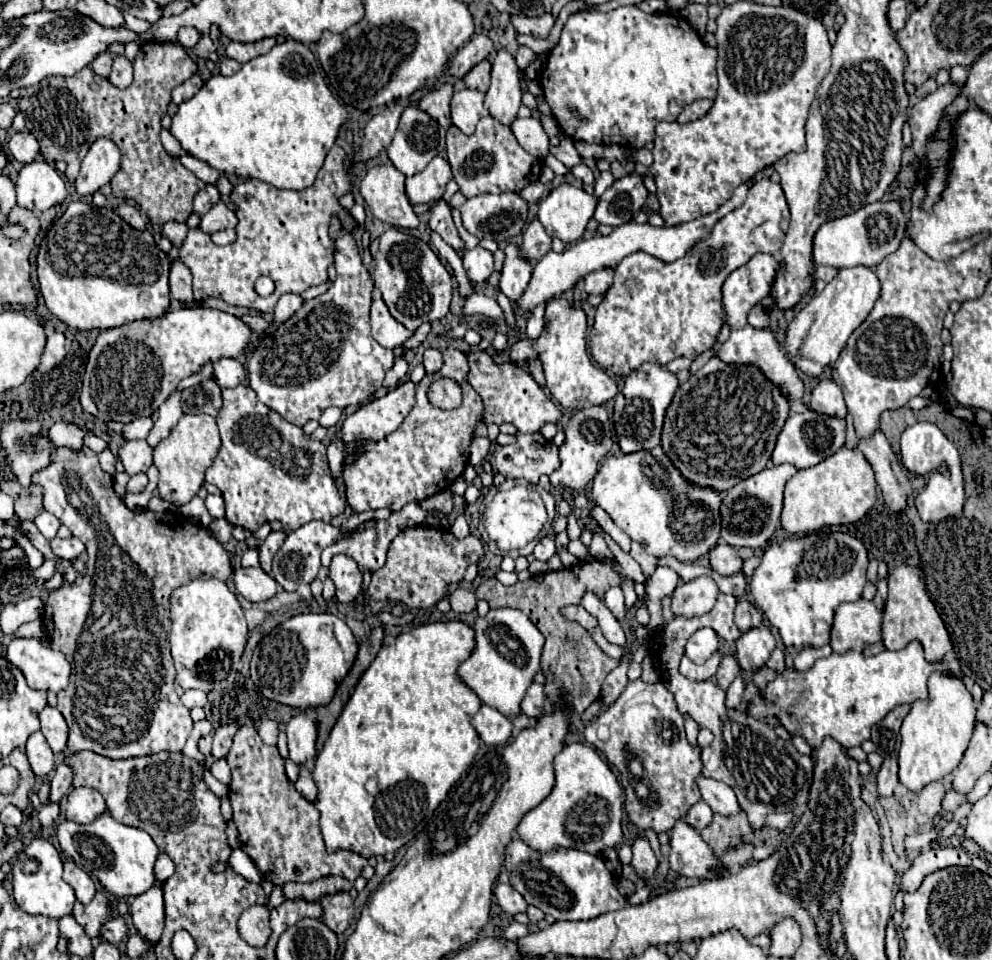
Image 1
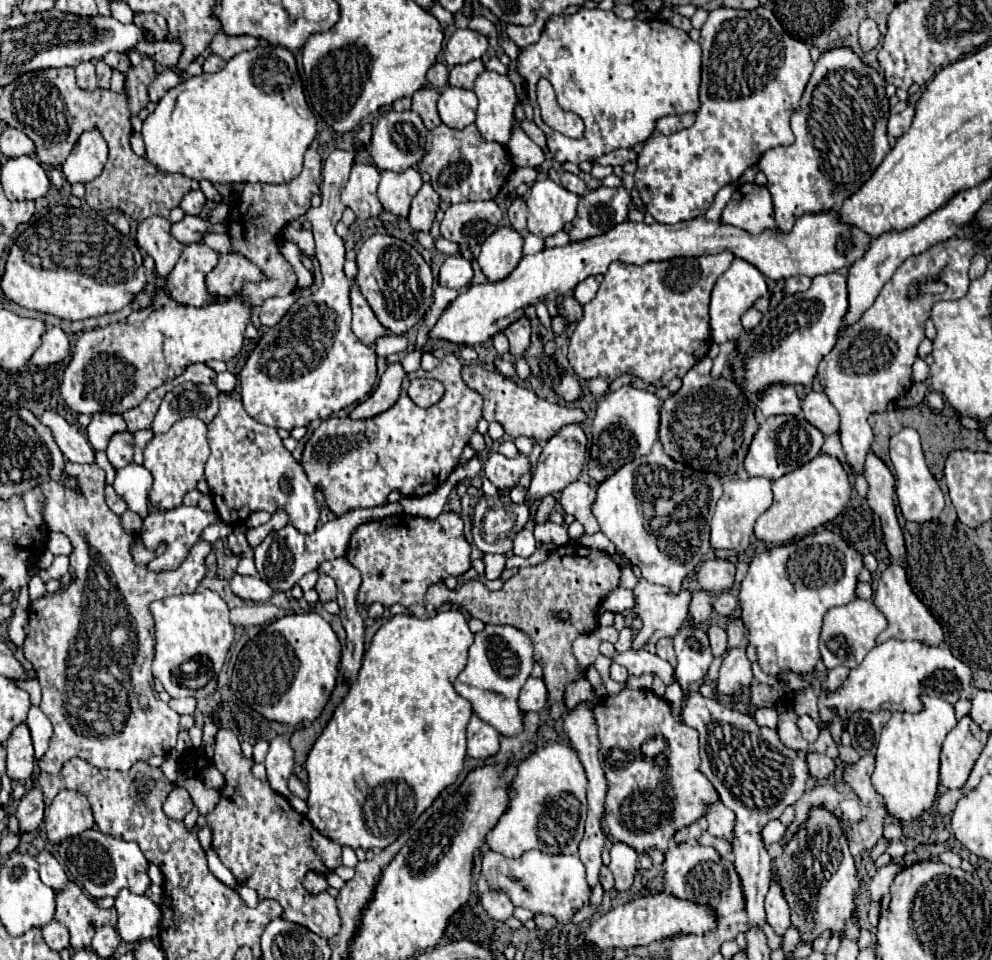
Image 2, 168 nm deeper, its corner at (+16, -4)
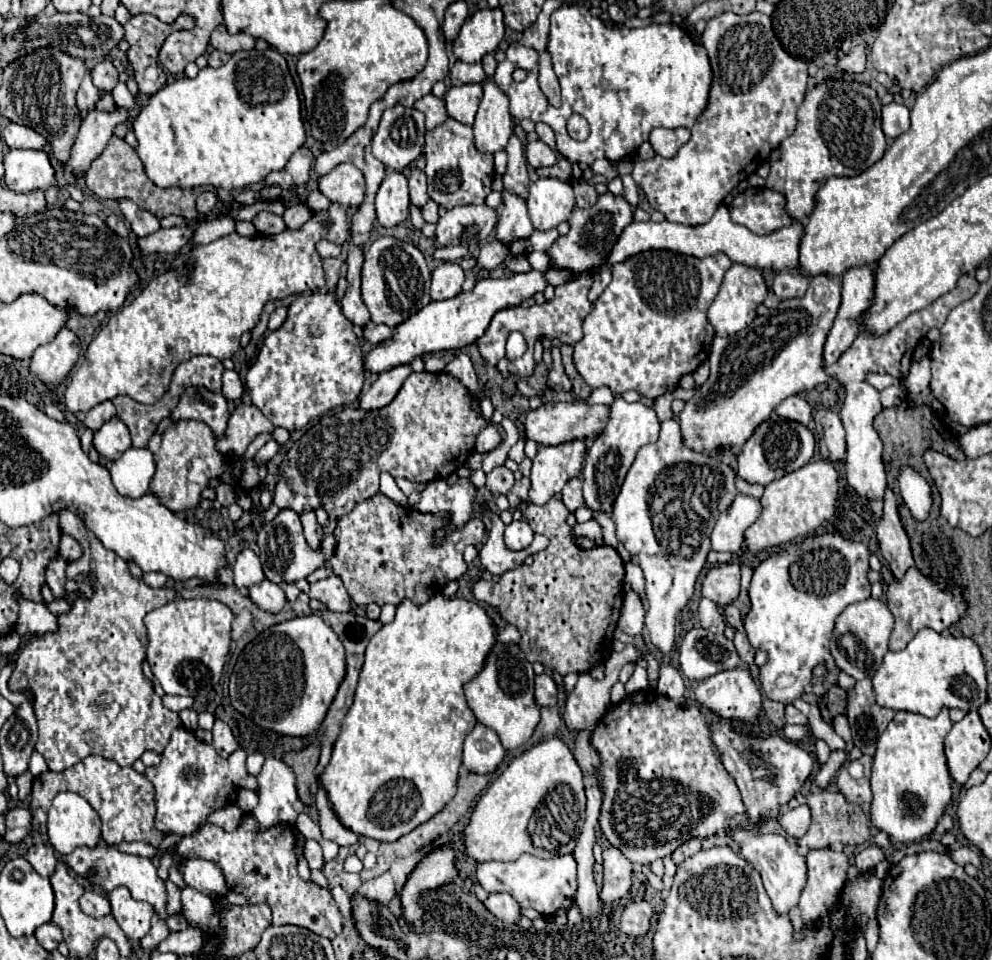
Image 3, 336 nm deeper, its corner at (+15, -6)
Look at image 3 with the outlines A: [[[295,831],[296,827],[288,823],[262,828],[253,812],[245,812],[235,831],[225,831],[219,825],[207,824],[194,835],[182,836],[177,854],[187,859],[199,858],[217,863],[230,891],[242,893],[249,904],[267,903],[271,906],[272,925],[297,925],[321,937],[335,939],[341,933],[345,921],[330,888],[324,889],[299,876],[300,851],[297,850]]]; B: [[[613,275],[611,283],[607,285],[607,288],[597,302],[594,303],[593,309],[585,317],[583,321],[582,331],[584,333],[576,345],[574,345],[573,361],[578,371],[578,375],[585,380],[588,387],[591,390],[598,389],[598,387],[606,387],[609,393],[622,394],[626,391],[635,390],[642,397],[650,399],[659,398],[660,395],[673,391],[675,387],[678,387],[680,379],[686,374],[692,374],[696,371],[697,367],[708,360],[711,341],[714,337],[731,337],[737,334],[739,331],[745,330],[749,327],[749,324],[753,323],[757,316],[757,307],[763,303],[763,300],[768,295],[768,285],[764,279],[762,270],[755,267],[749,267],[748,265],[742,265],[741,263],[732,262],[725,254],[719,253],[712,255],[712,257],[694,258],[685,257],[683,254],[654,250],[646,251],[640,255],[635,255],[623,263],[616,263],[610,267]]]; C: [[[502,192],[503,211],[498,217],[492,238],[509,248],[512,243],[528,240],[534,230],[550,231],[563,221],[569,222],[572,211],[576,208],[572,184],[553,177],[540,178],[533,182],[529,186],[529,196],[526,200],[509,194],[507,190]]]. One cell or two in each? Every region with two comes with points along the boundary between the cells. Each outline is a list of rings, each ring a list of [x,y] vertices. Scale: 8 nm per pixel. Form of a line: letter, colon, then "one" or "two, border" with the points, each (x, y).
A: one
B: two, border (732, 262), (724, 273), (718, 291), (706, 312), (707, 320), (716, 335)
C: two, border (526, 200), (527, 214), (534, 229)

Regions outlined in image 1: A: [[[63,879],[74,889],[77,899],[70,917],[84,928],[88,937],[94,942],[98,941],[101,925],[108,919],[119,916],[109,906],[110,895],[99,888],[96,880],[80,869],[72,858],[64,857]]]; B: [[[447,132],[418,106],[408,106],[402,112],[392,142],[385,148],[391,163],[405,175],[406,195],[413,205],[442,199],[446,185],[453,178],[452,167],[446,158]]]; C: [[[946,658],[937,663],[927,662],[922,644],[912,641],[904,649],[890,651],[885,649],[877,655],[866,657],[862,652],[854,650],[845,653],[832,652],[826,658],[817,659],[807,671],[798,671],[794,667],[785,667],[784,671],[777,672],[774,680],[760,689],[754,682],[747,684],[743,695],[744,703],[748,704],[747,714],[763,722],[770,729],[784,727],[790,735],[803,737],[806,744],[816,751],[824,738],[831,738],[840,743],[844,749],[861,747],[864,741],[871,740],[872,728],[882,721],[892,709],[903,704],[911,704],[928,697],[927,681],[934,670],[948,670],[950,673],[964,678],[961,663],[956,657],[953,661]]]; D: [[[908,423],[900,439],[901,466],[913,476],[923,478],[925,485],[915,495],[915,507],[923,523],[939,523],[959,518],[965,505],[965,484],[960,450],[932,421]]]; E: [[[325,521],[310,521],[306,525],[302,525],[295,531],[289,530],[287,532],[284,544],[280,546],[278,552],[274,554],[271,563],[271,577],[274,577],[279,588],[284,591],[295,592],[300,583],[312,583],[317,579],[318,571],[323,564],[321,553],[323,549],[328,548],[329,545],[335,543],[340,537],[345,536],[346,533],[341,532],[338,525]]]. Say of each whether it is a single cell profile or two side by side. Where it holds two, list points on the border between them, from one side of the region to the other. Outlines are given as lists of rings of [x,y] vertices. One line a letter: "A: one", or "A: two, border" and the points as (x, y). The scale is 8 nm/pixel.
A: two, border (99, 888), (86, 904), (76, 900)
B: two, border (445, 155), (437, 155), (422, 170), (405, 178)
C: one
D: one
E: one

